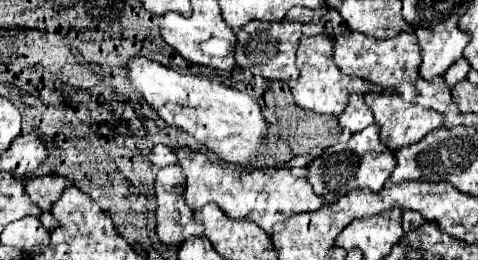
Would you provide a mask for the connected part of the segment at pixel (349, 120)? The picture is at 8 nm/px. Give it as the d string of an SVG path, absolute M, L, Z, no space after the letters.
M355 94L349 98L349 106L343 110L343 114L339 116L339 124L341 128L349 130L349 132L361 132L363 128L367 128L369 124L373 124L373 112L369 110L369 106L365 106L365 100L361 94Z

